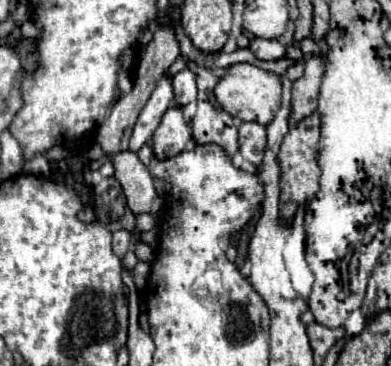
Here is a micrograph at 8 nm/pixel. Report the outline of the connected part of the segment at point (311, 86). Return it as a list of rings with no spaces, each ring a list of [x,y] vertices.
[[[314,55],[308,59],[302,79],[292,83],[292,111],[290,111],[290,125],[302,121],[304,117],[312,115],[318,105],[318,89],[320,79],[324,75],[324,61]]]

